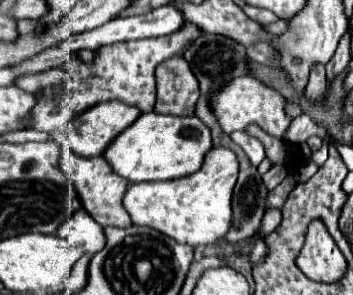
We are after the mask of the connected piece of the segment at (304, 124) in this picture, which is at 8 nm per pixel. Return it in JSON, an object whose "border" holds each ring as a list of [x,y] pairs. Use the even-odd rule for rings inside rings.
{"border":[[[301,114],[299,118],[293,120],[293,124],[289,126],[289,132],[287,132],[287,142],[305,142],[307,136],[313,136],[317,134],[319,138],[325,138],[325,128],[319,128],[315,126],[315,122],[311,120],[309,114]]]}

